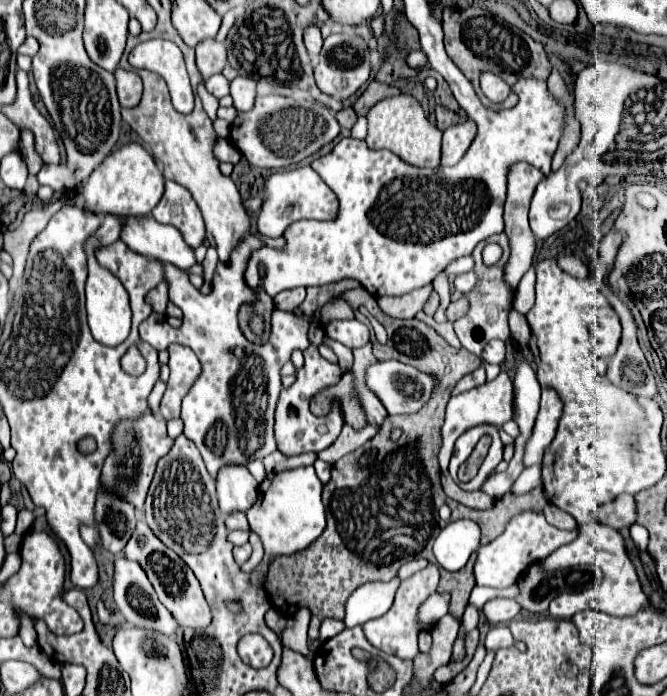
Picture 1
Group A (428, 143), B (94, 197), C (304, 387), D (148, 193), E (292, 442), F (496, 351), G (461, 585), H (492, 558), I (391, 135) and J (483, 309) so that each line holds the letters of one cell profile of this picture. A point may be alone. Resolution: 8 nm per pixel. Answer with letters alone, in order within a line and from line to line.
A I
B D
C E
F
G
H
J

